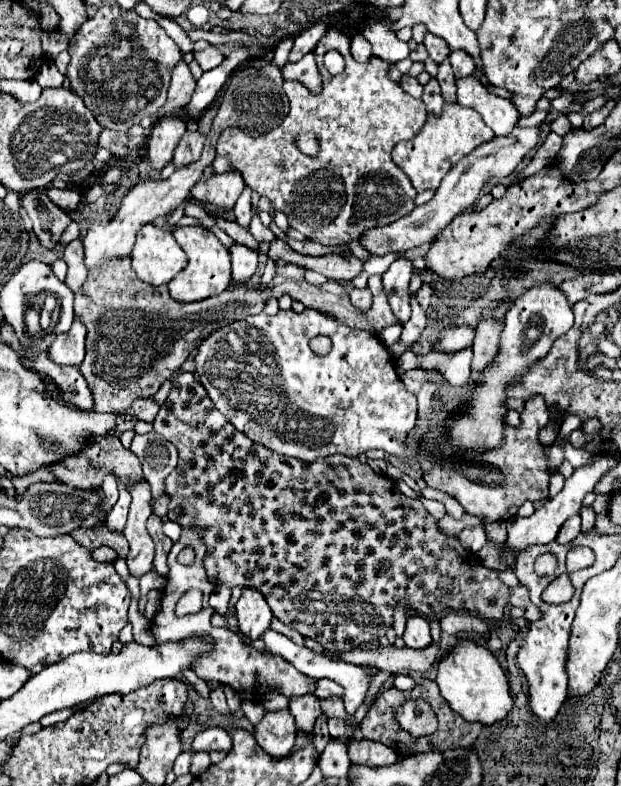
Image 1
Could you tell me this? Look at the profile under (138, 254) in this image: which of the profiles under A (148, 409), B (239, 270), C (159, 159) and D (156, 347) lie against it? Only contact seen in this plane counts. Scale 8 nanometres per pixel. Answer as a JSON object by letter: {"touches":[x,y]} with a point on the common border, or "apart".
{"A":"apart","B":"apart","C":"apart","D":{"touches":[141,280]}}

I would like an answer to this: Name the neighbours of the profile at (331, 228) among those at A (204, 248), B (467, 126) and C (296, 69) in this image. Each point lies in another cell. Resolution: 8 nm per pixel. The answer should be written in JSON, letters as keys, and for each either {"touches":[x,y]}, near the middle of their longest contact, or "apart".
{"A":"apart","B":{"touches":[395,162]},"C":{"touches":[304,83]}}

